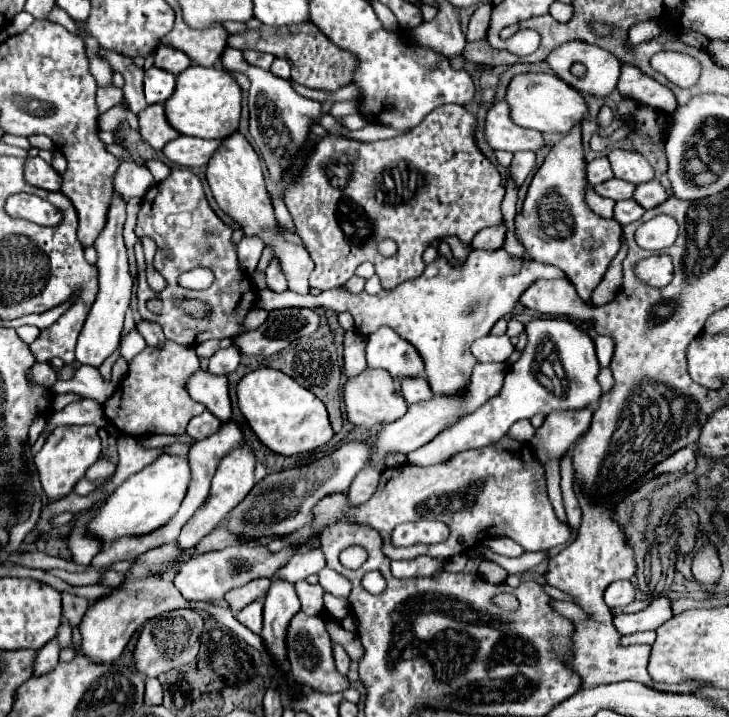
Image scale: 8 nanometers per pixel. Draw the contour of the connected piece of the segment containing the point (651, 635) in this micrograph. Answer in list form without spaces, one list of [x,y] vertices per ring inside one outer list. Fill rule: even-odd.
[[[638,632],[632,636],[622,636],[622,644],[652,644],[656,640],[656,632]]]

